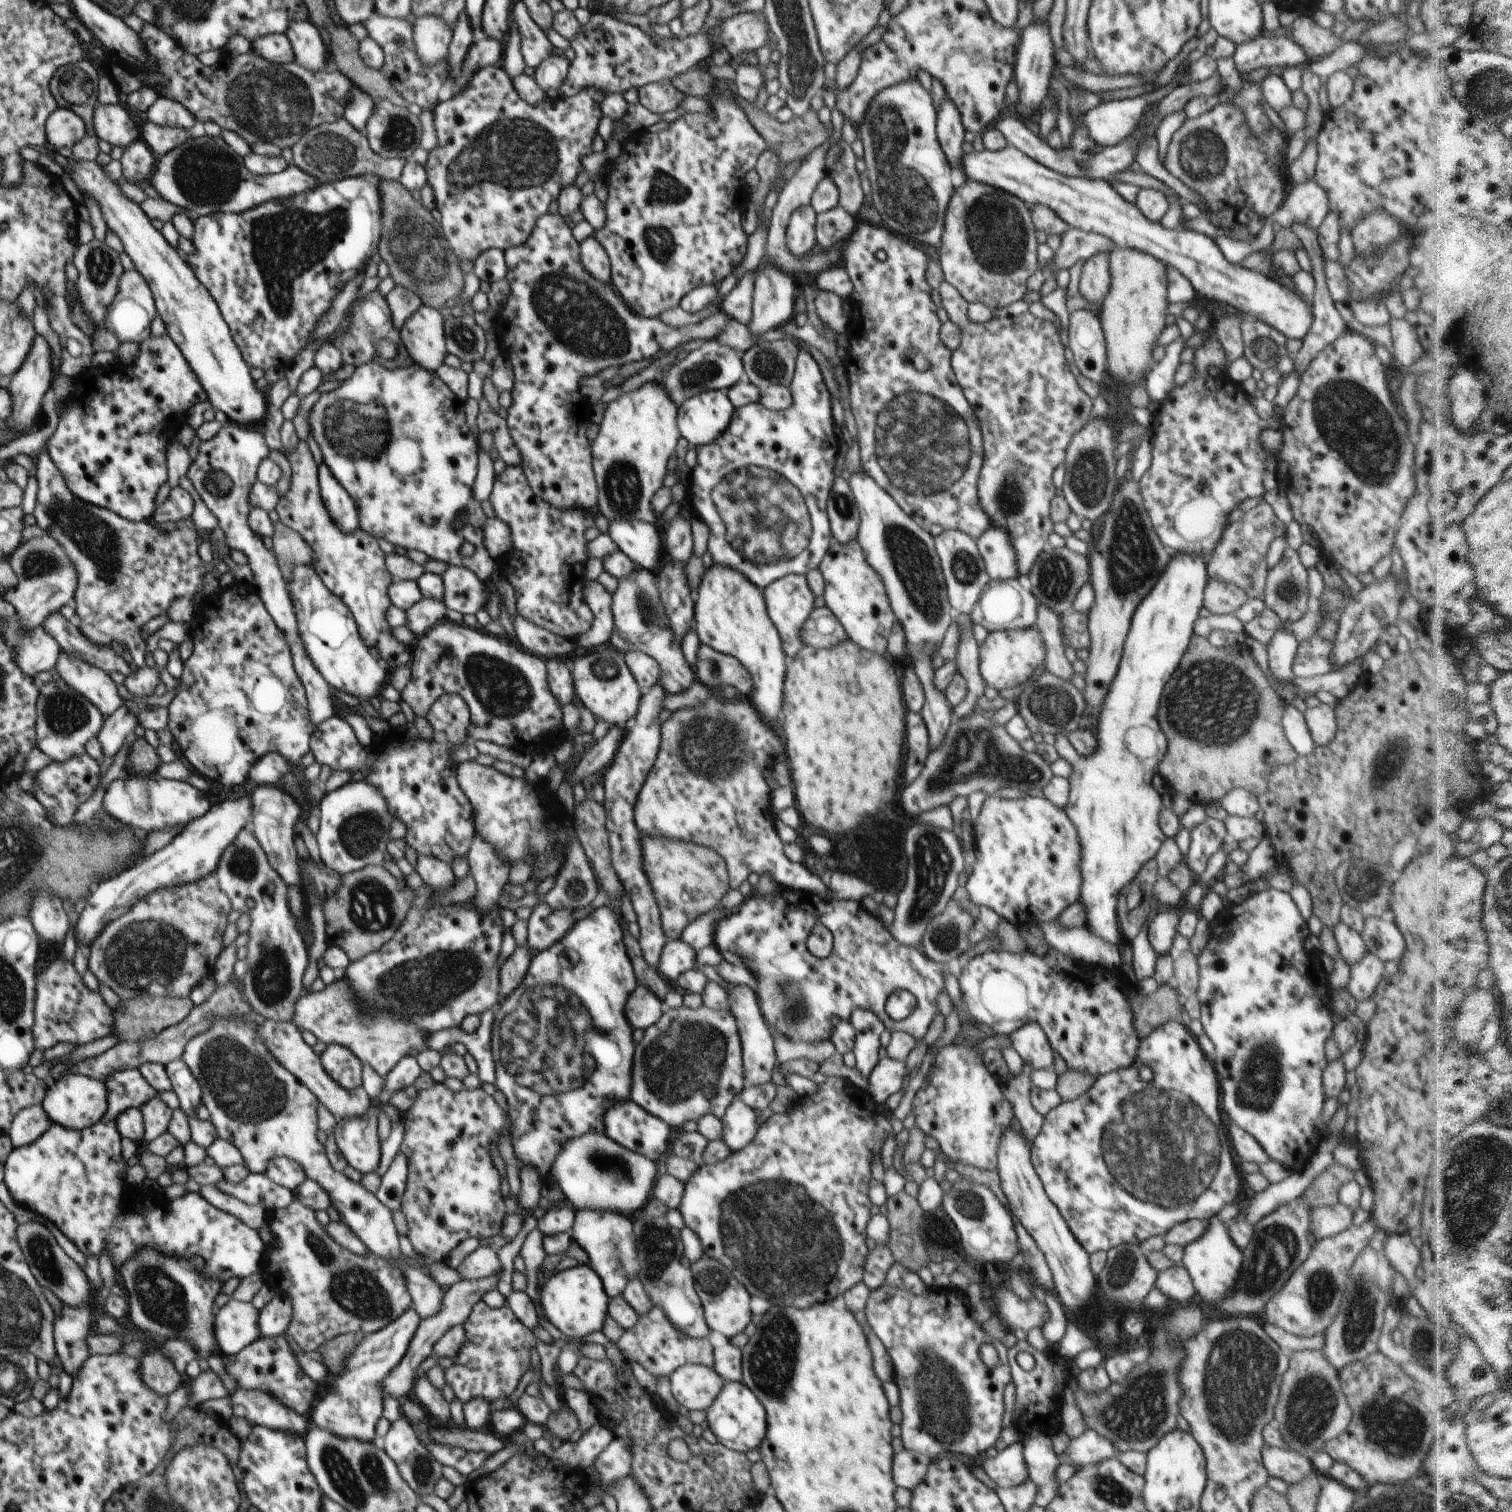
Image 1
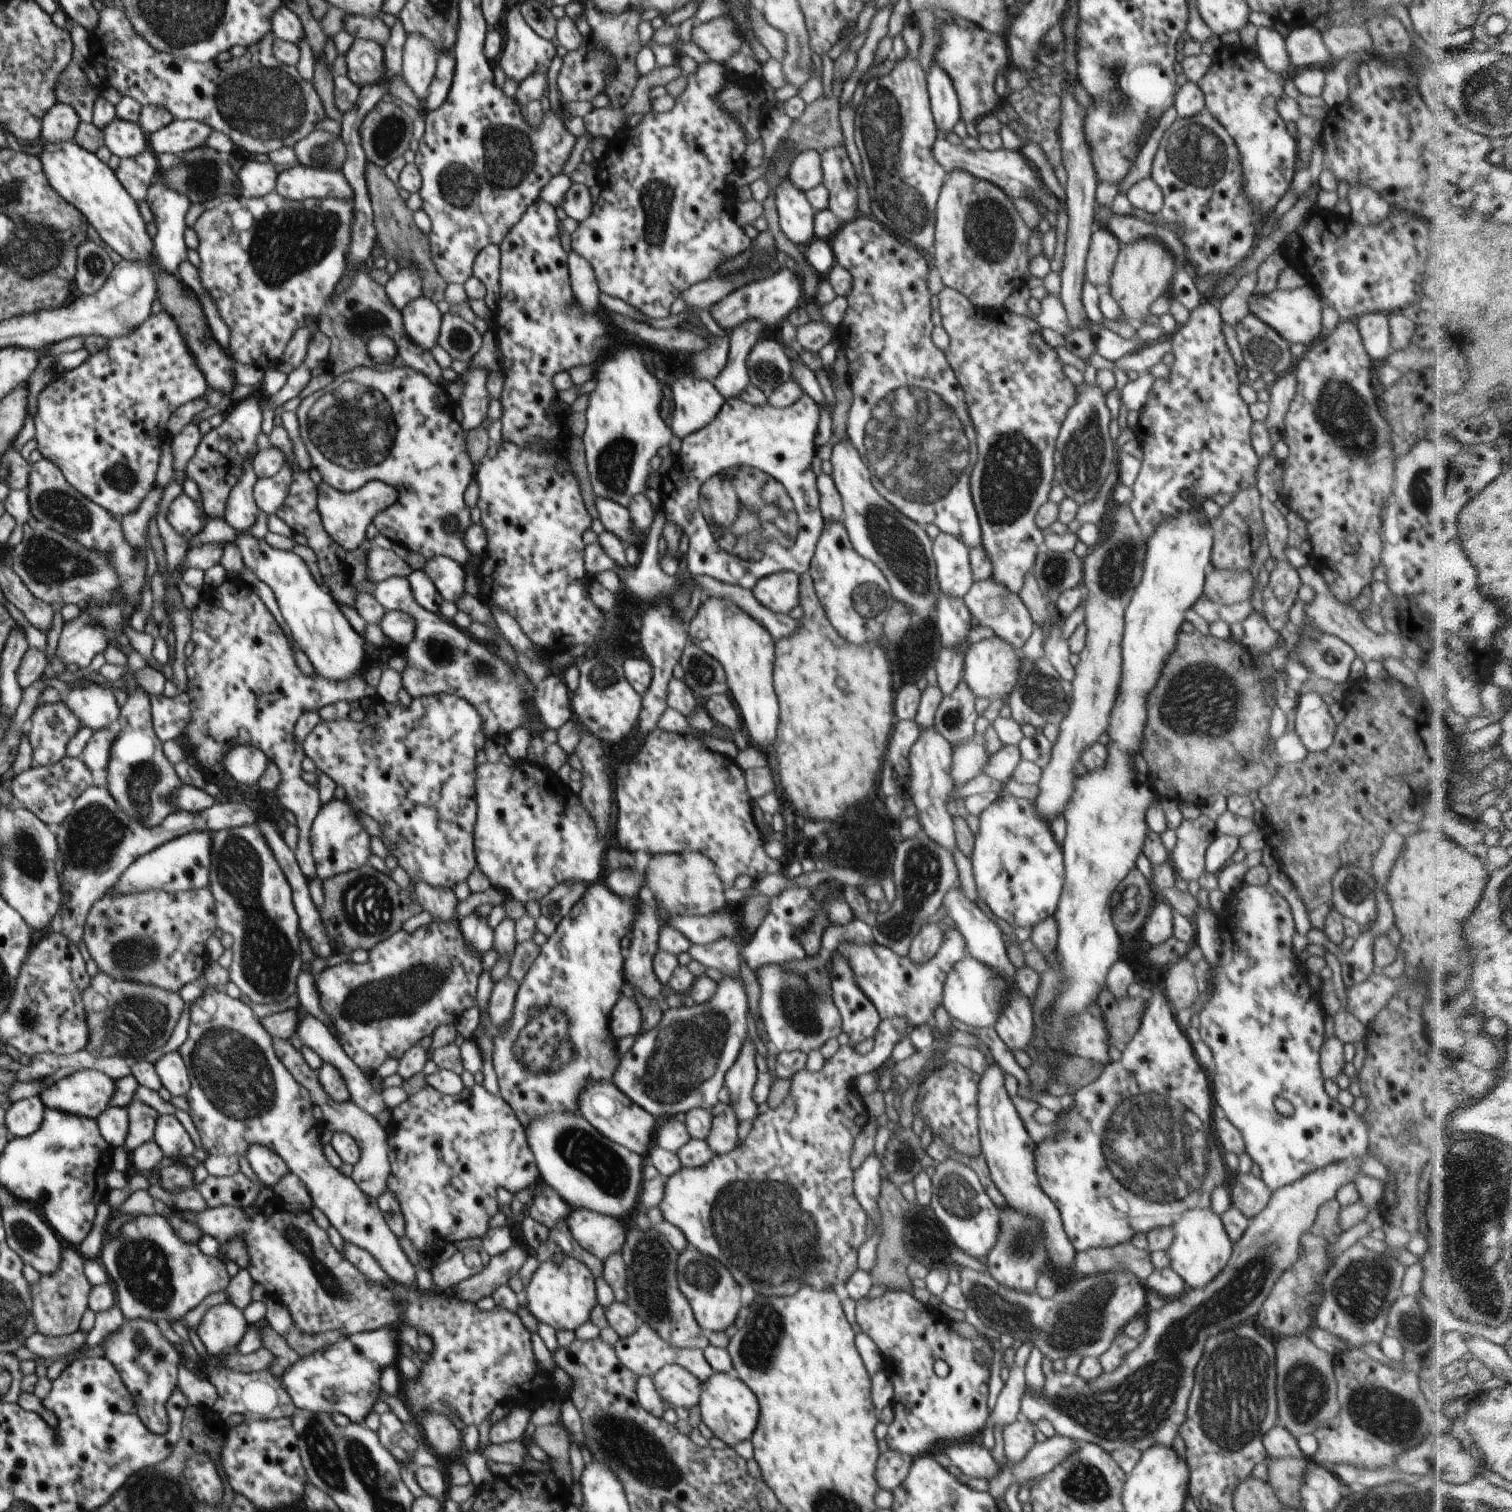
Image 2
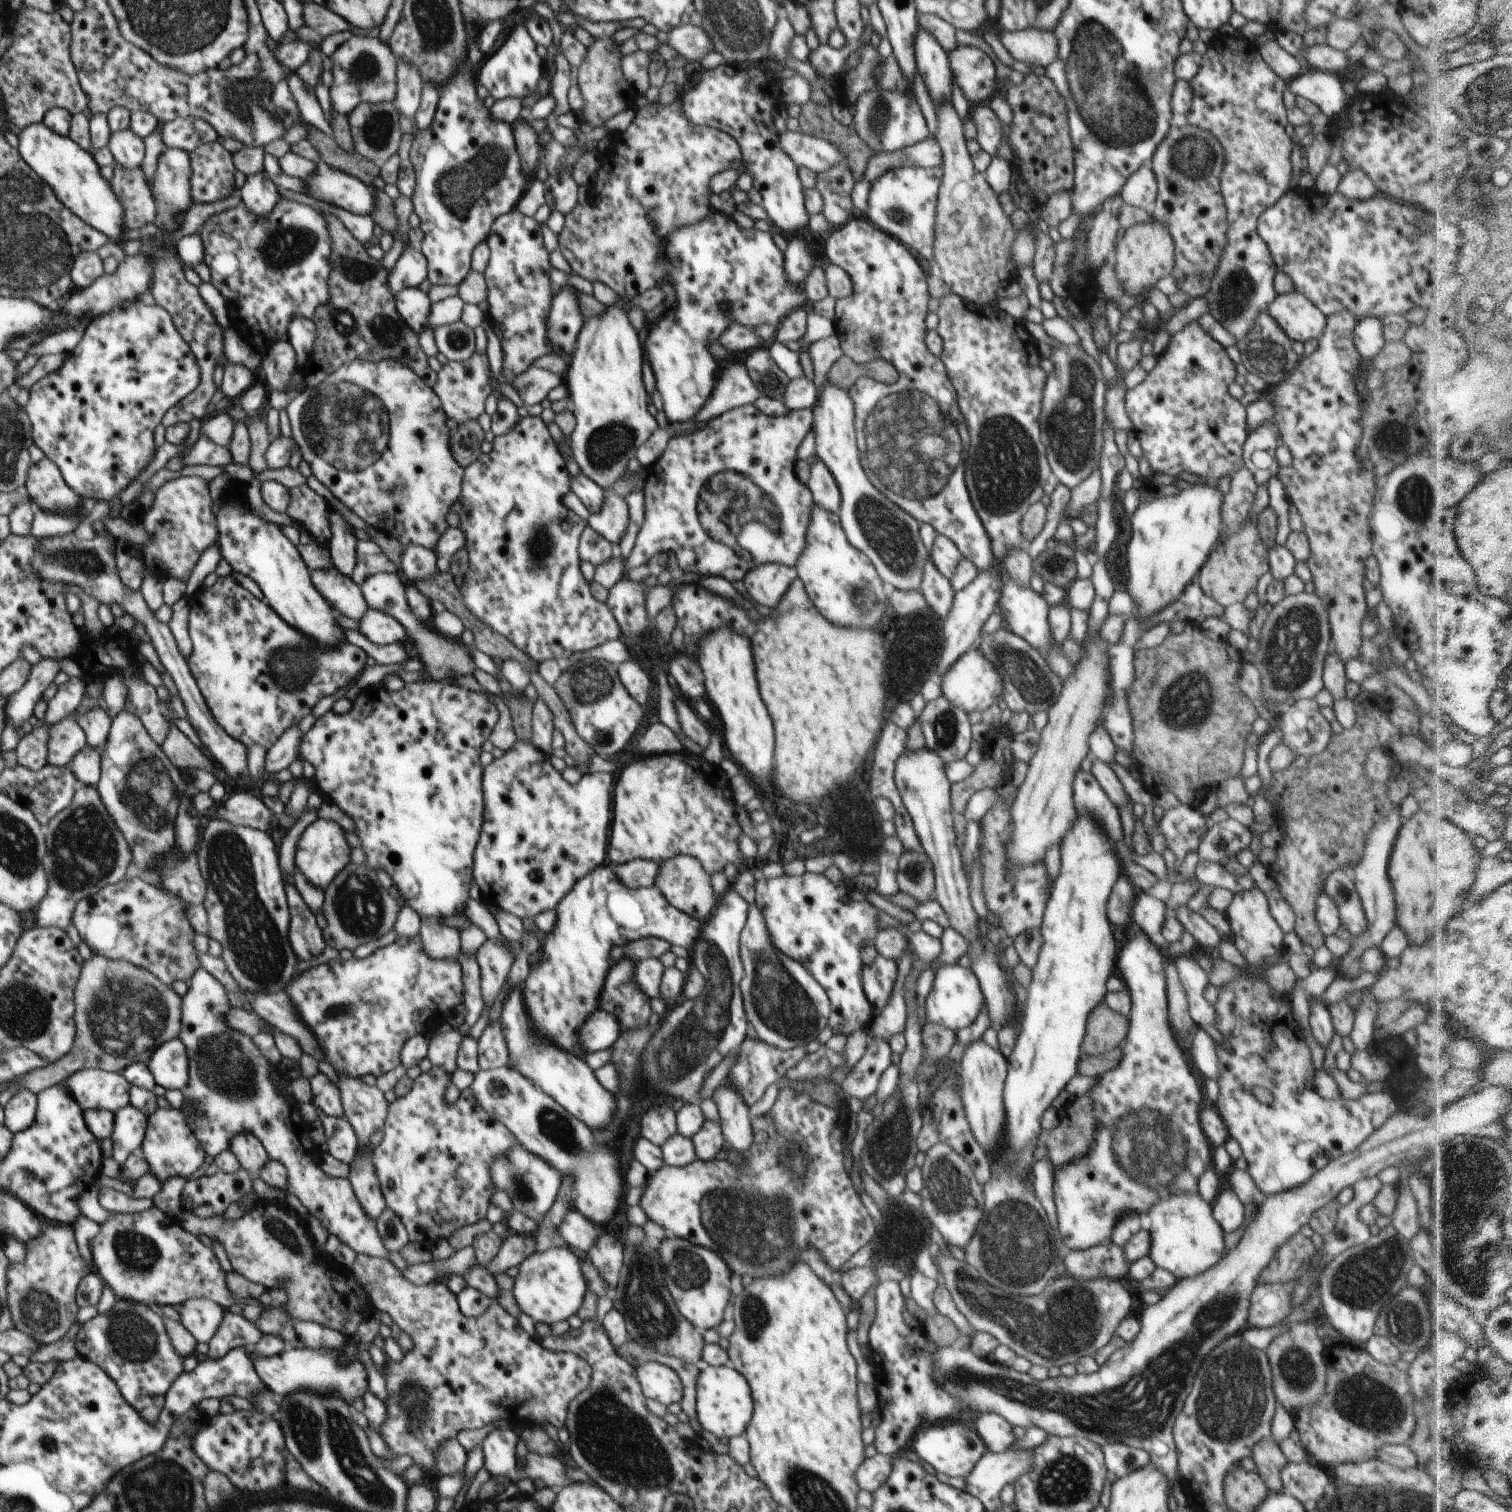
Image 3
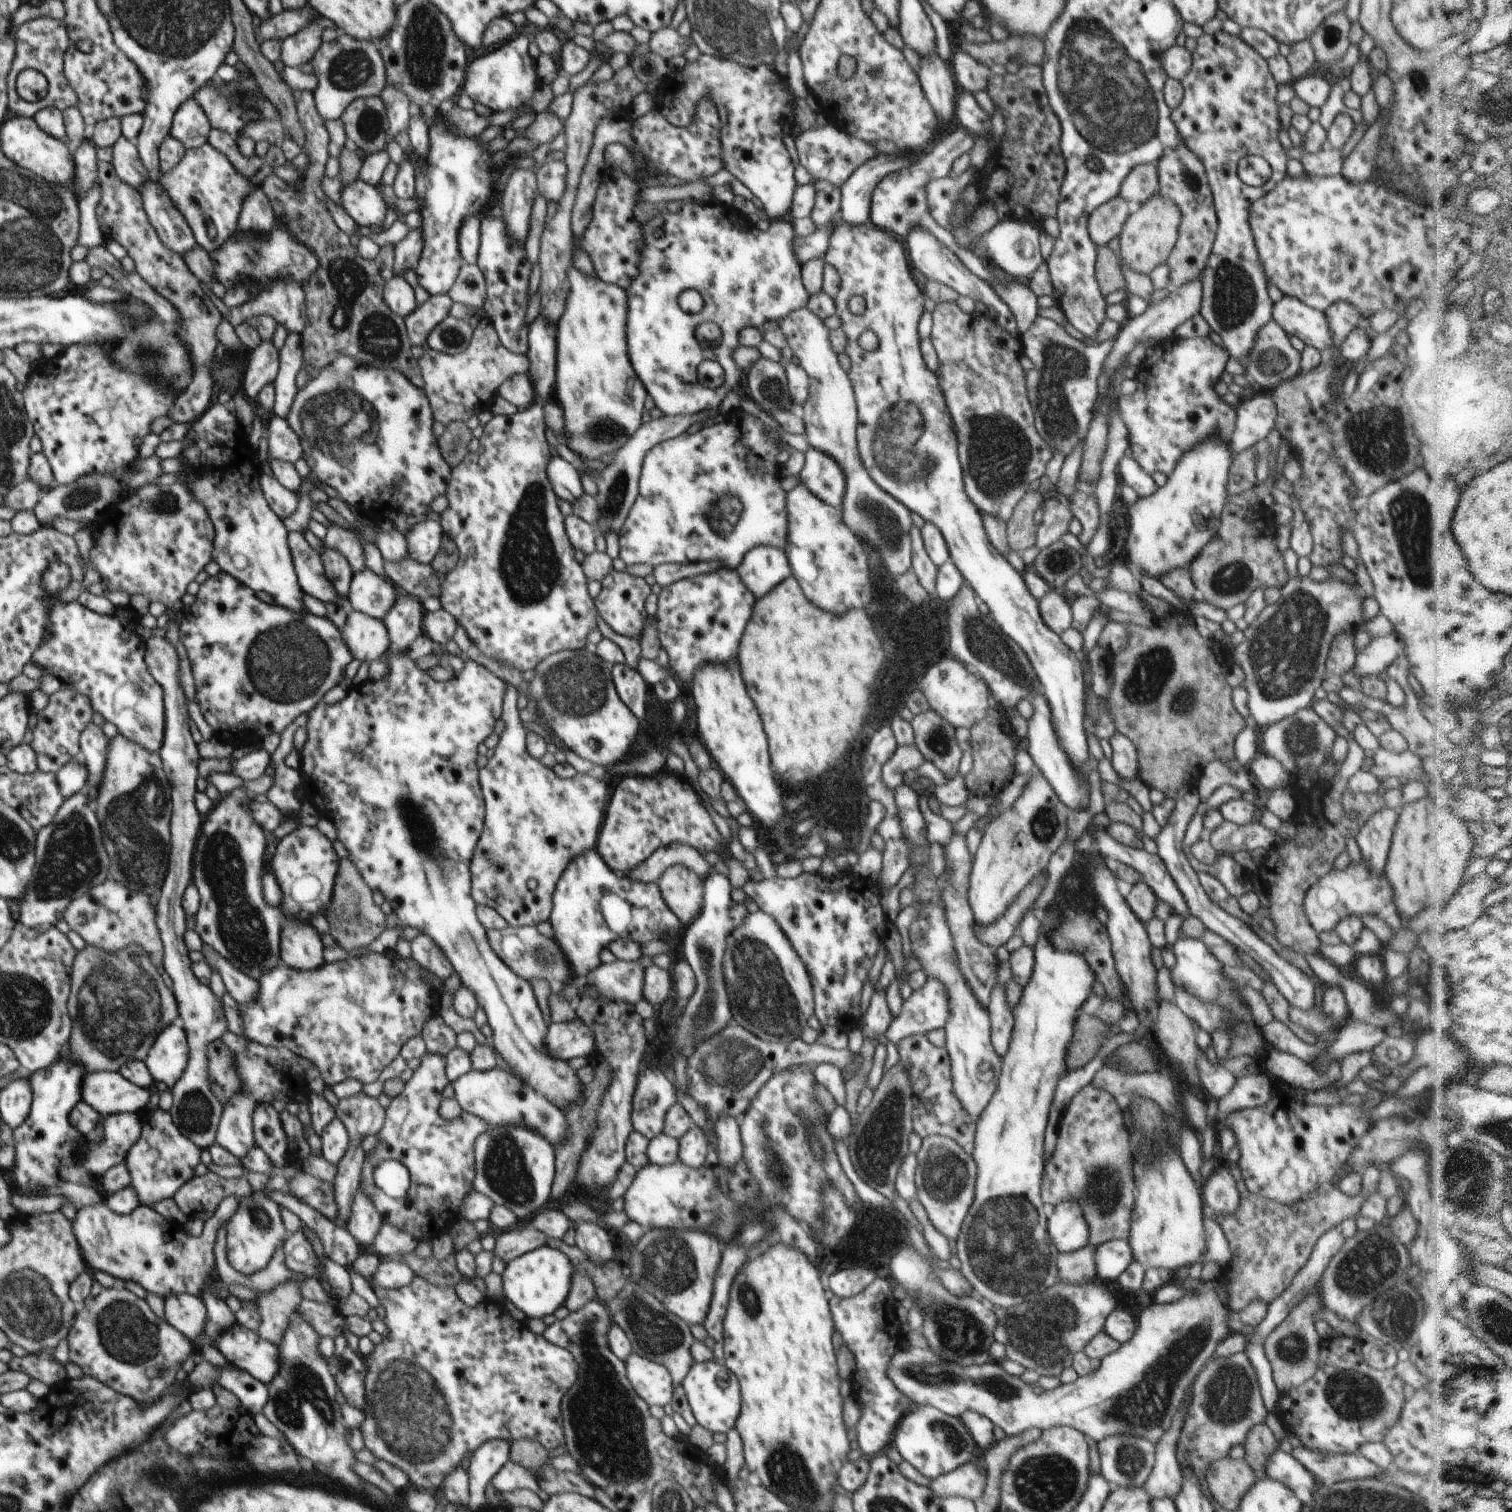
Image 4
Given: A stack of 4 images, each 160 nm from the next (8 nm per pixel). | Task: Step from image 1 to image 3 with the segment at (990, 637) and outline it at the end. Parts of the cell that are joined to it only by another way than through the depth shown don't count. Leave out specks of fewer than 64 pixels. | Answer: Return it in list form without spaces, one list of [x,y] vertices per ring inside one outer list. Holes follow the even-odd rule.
[[[975,647],[960,656],[940,682],[942,695],[967,714],[974,711],[982,713],[1003,693],[1003,680],[997,668]]]

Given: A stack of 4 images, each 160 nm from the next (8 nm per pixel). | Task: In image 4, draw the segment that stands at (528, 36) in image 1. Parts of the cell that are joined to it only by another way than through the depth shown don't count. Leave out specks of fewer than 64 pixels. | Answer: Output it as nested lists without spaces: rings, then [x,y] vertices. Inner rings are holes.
[[[519,35],[508,41],[497,50],[476,57],[466,68],[463,86],[466,94],[474,102],[482,103],[482,106],[490,108],[493,112],[504,111],[508,108],[520,108],[524,113],[536,113],[530,107],[530,98],[536,88],[540,87],[540,78],[534,69],[534,59],[528,53],[528,37]]]

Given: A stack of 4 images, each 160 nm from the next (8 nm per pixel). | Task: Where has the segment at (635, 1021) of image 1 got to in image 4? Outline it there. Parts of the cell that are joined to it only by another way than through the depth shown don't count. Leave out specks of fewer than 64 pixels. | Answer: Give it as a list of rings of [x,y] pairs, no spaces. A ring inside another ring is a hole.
[[[580,1020],[549,1025],[546,1046],[554,1058],[570,1060],[576,1056],[590,1056],[594,1048],[594,1032]]]

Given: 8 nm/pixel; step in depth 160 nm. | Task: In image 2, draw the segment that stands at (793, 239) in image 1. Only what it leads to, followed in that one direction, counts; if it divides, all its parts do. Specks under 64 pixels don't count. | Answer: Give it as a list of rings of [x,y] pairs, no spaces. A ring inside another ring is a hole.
[[[787,177],[776,186],[776,212],[780,229],[793,244],[808,245],[815,239],[815,211],[804,191],[800,191]]]

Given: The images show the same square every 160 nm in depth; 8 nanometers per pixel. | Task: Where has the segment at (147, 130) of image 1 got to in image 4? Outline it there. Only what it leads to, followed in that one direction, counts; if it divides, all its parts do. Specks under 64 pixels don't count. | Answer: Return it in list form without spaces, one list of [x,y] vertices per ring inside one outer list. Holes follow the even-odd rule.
[[[186,99],[175,112],[170,136],[179,140],[186,148],[200,148],[208,140],[211,124],[203,108],[194,100]]]

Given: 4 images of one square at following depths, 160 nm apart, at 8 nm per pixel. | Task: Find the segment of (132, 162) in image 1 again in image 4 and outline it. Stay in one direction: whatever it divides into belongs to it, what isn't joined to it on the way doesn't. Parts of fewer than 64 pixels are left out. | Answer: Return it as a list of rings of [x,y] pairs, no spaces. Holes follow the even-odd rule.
[[[98,161],[98,180],[101,182],[101,199],[96,214],[101,224],[104,239],[116,240],[128,252],[135,262],[135,271],[160,295],[168,299],[178,311],[179,319],[172,326],[178,340],[190,350],[194,372],[186,390],[177,396],[171,419],[174,423],[193,424],[211,406],[213,379],[213,363],[216,346],[218,346],[217,326],[223,321],[220,310],[212,302],[212,298],[204,293],[200,281],[196,278],[179,253],[160,240],[159,233],[147,215],[143,205],[142,193],[128,183],[122,182],[114,170],[113,164]]]

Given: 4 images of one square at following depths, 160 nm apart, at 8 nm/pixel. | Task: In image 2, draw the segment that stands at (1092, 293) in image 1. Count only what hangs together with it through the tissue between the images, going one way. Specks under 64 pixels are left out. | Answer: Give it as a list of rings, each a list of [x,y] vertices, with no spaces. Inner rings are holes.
[[[1096,228],[1086,254],[1085,280],[1095,287],[1106,286],[1120,250],[1121,245],[1110,230]]]

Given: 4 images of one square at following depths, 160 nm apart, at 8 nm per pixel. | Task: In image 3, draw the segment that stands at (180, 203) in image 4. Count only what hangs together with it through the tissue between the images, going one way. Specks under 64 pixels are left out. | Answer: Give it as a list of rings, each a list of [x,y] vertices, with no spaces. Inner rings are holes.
[[[216,141],[198,145],[189,157],[193,170],[191,193],[194,203],[216,202],[232,194],[237,168],[231,152]]]

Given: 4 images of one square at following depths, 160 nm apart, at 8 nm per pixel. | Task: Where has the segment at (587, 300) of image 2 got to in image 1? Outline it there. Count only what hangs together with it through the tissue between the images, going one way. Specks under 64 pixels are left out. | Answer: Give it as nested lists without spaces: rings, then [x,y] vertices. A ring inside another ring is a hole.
[[[590,235],[580,243],[580,252],[584,268],[603,283],[610,283],[612,276],[609,256],[594,235]]]

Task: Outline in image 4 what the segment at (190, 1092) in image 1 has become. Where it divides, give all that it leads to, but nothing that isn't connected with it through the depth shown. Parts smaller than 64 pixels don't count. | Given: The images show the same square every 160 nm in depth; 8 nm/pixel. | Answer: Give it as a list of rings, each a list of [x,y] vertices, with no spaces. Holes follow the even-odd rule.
[[[172,1022],[165,1028],[164,1032],[155,1038],[155,1044],[148,1051],[147,1059],[144,1062],[153,1076],[154,1082],[164,1082],[171,1090],[176,1082],[180,1080],[181,1074],[186,1070],[188,1061],[189,1046],[185,1030],[180,1023]]]

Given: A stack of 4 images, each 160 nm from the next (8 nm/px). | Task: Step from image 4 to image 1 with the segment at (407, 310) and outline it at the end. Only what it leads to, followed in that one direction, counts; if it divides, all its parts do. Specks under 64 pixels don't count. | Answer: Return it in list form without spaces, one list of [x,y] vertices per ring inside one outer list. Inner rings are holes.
[[[422,305],[399,330],[402,346],[417,365],[436,372],[445,362],[445,320],[438,309]]]

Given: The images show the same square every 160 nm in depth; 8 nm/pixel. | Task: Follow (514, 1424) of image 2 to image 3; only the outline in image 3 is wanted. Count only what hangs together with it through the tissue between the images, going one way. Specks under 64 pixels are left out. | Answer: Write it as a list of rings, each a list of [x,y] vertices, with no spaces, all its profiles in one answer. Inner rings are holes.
[[[495,1429],[483,1440],[484,1467],[493,1476],[506,1476],[510,1481],[526,1478],[517,1463],[519,1437],[511,1430]]]

